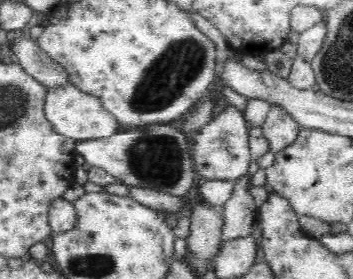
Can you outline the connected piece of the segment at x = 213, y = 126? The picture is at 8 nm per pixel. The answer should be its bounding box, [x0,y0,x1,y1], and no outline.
[191,101,252,184]

